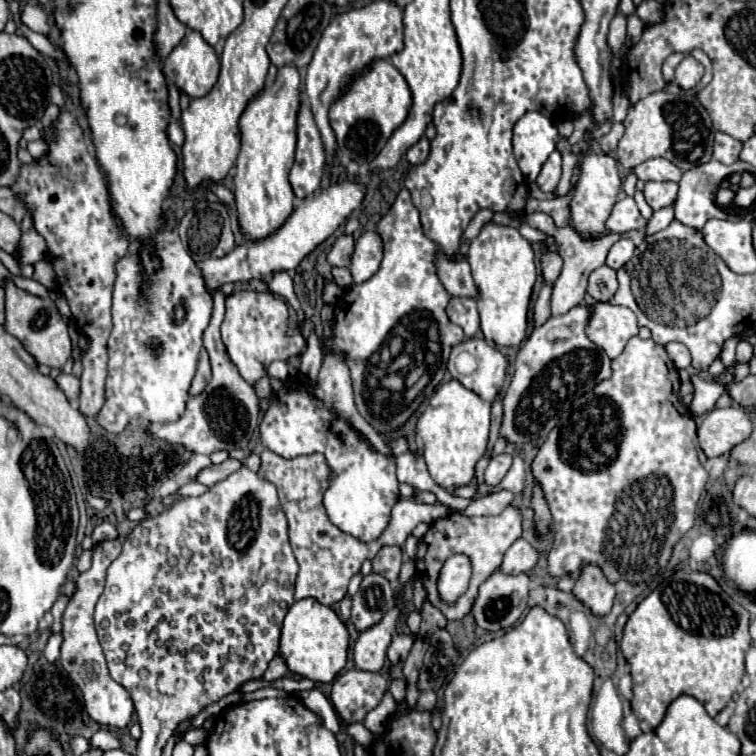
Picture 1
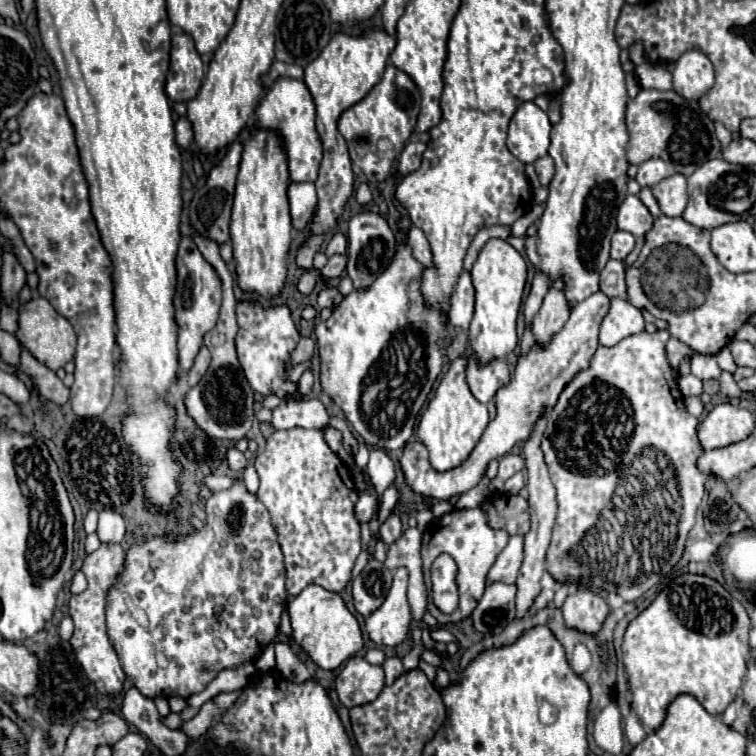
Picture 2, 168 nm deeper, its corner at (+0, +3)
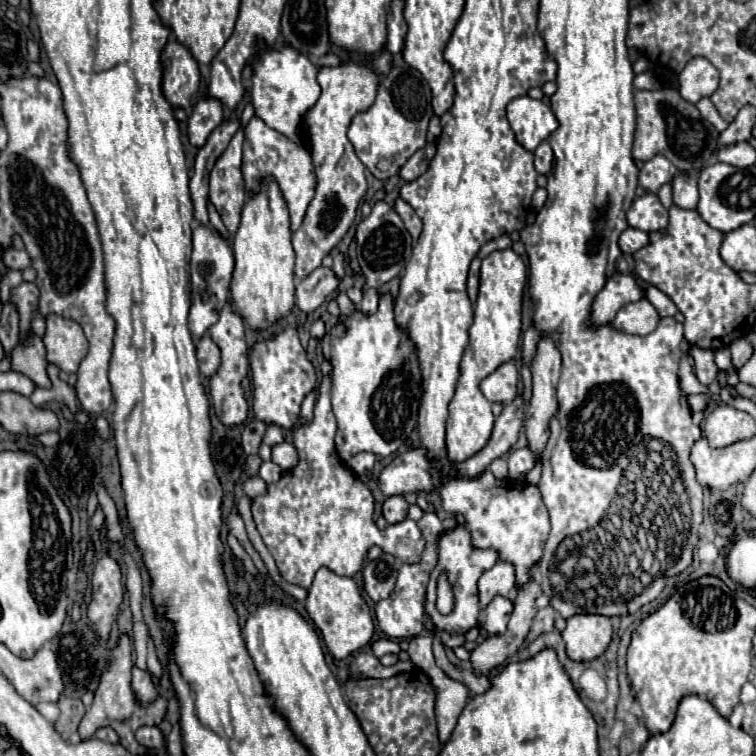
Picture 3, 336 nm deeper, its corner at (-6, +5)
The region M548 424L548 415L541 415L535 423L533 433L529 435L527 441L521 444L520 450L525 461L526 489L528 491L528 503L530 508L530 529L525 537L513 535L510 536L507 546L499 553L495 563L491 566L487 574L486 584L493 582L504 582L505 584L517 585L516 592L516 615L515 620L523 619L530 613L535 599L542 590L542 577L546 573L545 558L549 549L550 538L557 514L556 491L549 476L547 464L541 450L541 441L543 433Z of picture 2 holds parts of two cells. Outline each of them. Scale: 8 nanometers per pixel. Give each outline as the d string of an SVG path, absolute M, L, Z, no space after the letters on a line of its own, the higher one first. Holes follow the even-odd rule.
M541 415L535 423L533 433L529 435L527 441L521 444L520 450L525 461L526 473L526 489L528 491L528 503L530 508L530 529L529 533L525 534L523 552L523 562L516 578L516 615L515 620L523 619L525 615L530 613L530 608L533 607L535 599L542 590L542 577L546 573L545 558L546 552L549 549L550 538L552 538L552 530L557 514L557 499L556 491L549 476L547 464L544 460L544 455L541 450L541 441L543 433L548 424L548 415Z
M510 536L507 546L499 553L495 563L487 574L486 584L504 582L514 584L523 562L524 539L521 536Z

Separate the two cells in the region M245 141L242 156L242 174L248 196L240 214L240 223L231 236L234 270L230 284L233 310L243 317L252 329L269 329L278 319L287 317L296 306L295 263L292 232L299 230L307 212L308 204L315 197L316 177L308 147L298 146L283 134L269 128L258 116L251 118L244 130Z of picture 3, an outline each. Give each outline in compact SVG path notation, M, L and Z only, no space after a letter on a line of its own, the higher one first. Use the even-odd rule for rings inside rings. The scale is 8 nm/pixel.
M258 116L246 124L244 134L242 174L247 193L258 192L262 179L275 179L287 201L291 230L296 232L303 223L308 204L315 197L316 177L308 147L294 144L294 141L269 128Z
M262 179L258 192L248 193L238 229L230 242L234 270L229 300L233 310L243 317L248 327L267 330L278 319L291 314L296 306L296 254L292 245L290 215L287 201L275 179Z

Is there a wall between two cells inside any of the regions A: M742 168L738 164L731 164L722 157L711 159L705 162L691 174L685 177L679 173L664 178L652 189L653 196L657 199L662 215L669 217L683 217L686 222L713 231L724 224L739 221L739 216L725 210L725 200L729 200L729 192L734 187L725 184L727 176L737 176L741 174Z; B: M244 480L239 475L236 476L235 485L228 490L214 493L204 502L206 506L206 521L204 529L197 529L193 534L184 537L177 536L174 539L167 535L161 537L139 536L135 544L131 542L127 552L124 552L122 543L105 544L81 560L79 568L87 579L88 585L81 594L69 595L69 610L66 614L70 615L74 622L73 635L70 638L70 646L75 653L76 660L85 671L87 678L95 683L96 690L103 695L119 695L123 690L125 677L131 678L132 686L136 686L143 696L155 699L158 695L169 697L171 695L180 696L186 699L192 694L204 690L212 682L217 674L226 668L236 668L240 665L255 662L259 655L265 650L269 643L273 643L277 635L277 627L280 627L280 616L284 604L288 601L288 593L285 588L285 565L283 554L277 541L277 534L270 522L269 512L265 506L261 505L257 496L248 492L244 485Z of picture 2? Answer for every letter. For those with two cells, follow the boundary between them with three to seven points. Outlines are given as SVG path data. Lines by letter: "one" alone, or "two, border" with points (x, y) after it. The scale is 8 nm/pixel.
A: two, border (687, 177), (688, 198), (686, 207), (682, 211), (682, 216)
B: two, border (126, 552), (123, 568), (117, 582), (107, 594), (105, 606), (107, 635), (126, 675)

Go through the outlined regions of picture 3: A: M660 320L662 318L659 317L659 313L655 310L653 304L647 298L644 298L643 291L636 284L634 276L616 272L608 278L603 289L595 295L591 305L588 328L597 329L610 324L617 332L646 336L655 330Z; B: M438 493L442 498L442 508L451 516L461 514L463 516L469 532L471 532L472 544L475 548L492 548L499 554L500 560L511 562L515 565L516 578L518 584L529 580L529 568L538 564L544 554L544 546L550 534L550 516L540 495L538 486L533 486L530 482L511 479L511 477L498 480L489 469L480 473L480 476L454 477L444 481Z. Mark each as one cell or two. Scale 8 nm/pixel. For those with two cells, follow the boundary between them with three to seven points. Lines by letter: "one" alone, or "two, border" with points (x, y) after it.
A: two, border (643, 298), (630, 301), (624, 305), (614, 315), (610, 323)
B: one

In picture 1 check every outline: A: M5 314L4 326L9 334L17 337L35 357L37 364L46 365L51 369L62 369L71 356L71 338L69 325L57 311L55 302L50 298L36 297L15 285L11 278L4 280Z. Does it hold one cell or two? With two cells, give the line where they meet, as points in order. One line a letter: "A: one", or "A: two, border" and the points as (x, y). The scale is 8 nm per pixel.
A: one

